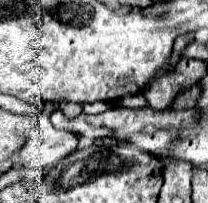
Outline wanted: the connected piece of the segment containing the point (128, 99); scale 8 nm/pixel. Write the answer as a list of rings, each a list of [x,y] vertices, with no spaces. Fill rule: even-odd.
[[[131,94],[131,96],[123,96],[121,98],[121,104],[115,104],[115,106],[129,106],[129,108],[143,108],[147,106],[147,100],[143,94]]]

